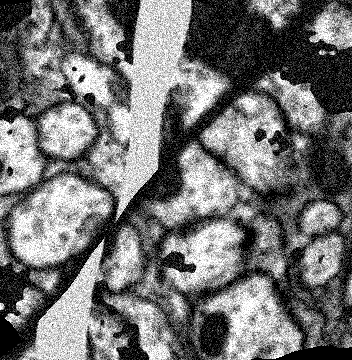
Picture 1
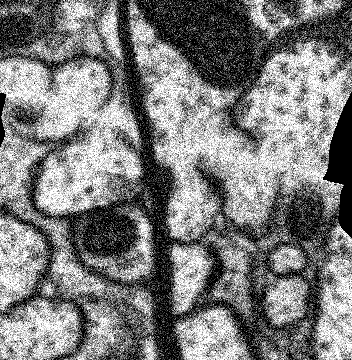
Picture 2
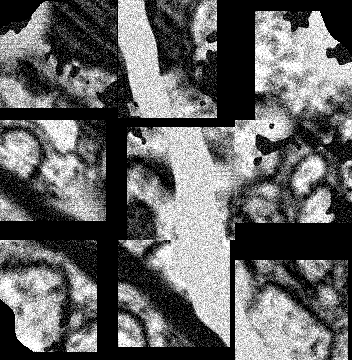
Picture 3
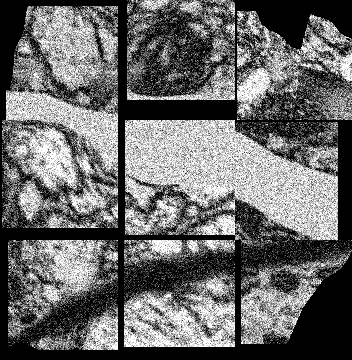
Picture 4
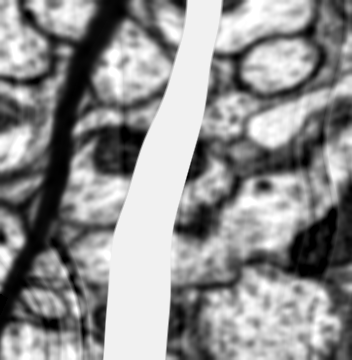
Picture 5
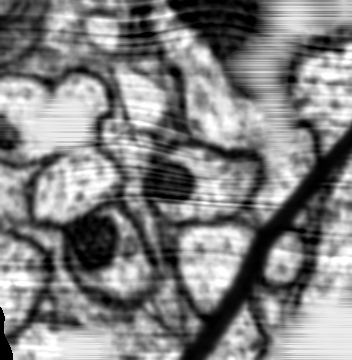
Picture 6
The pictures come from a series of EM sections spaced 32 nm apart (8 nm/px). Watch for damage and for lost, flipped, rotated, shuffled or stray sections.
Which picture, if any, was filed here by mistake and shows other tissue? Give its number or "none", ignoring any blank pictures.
4

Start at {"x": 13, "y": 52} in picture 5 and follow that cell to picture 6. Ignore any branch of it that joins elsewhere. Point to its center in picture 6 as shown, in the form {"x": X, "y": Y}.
{"x": 49, "y": 353}

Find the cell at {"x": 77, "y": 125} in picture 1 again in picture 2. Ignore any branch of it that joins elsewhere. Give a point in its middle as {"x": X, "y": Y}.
{"x": 83, "y": 85}

